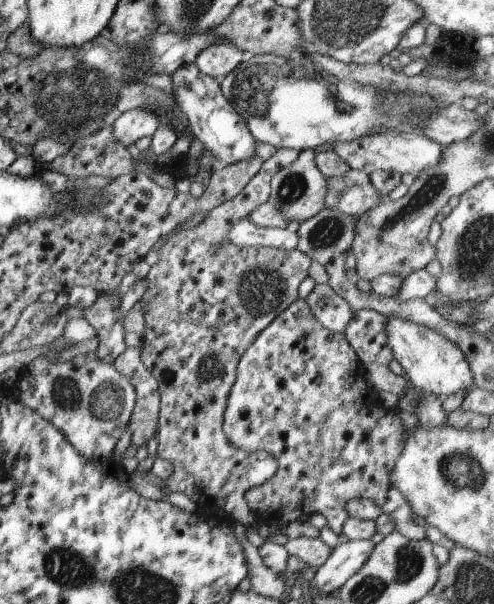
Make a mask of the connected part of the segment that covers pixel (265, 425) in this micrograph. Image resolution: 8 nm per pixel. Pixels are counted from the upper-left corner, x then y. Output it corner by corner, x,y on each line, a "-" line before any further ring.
296,299
284,312
281,312
273,318
273,321
262,329
262,332
256,336
254,342
246,348
246,352
242,354
236,367
236,378
230,389
226,399
226,408
224,409
222,431
226,436
230,445
236,446
241,450
250,453
254,451
266,450
268,454
272,454
278,462
276,472
270,480
262,483
262,486
254,486
250,490
246,490
243,498
250,509
250,512
256,517
257,522
264,522
272,529
278,531
281,527
286,526
293,520
308,521
311,514
318,512
324,516
326,526
339,535
341,526
347,518
346,502
352,499
370,499
384,514
389,514
390,521
393,524
393,530
402,534
407,539
417,541
425,539
425,526
416,525
412,518
412,510
406,502
406,498
398,492
394,487
390,486
390,470
394,466
394,462
398,460
398,456
402,454
402,442
404,442
404,432
406,429
402,426
401,420
394,409
384,409
378,399
377,392
367,383
365,379
365,371
360,365
355,352
350,348
346,338
342,334
334,334
326,330
315,318
310,314
305,300

